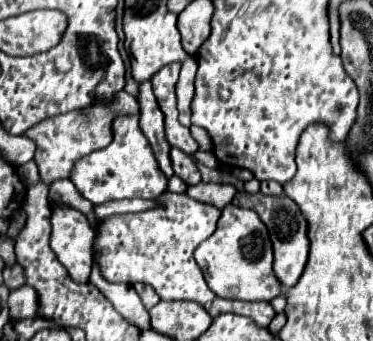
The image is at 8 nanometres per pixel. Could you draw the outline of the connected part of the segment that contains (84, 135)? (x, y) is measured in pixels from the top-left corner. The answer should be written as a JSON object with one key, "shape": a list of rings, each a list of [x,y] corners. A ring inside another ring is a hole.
{"shape":[[[120,92],[120,96],[116,96],[116,108],[106,110],[106,108],[100,108],[100,104],[96,104],[96,106],[80,110],[80,112],[70,112],[70,114],[46,118],[46,120],[38,122],[36,126],[28,128],[24,132],[24,136],[34,140],[34,144],[36,144],[34,162],[38,166],[42,182],[52,184],[54,180],[68,178],[76,160],[94,152],[96,146],[104,148],[112,142],[112,122],[114,122],[114,118],[134,116],[134,114],[138,114],[138,100],[130,94],[126,94],[126,92]]]}

